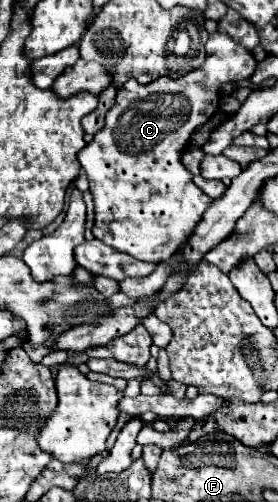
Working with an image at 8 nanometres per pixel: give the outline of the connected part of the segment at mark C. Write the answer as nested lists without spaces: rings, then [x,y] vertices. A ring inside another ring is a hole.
[[[212,32],[206,44],[206,62],[202,70],[190,72],[178,80],[162,76],[146,86],[138,84],[136,80],[128,80],[122,90],[116,92],[116,104],[106,114],[106,126],[86,148],[82,148],[82,152],[78,152],[78,162],[88,176],[94,198],[94,238],[134,256],[136,260],[170,260],[170,256],[178,250],[178,244],[182,244],[182,240],[192,234],[204,210],[212,204],[212,198],[192,182],[192,174],[182,164],[182,154],[188,146],[188,140],[198,126],[216,114],[220,104],[220,86],[224,82],[250,78],[254,68],[256,60],[246,48],[242,48],[242,44],[236,44],[226,34]]]

